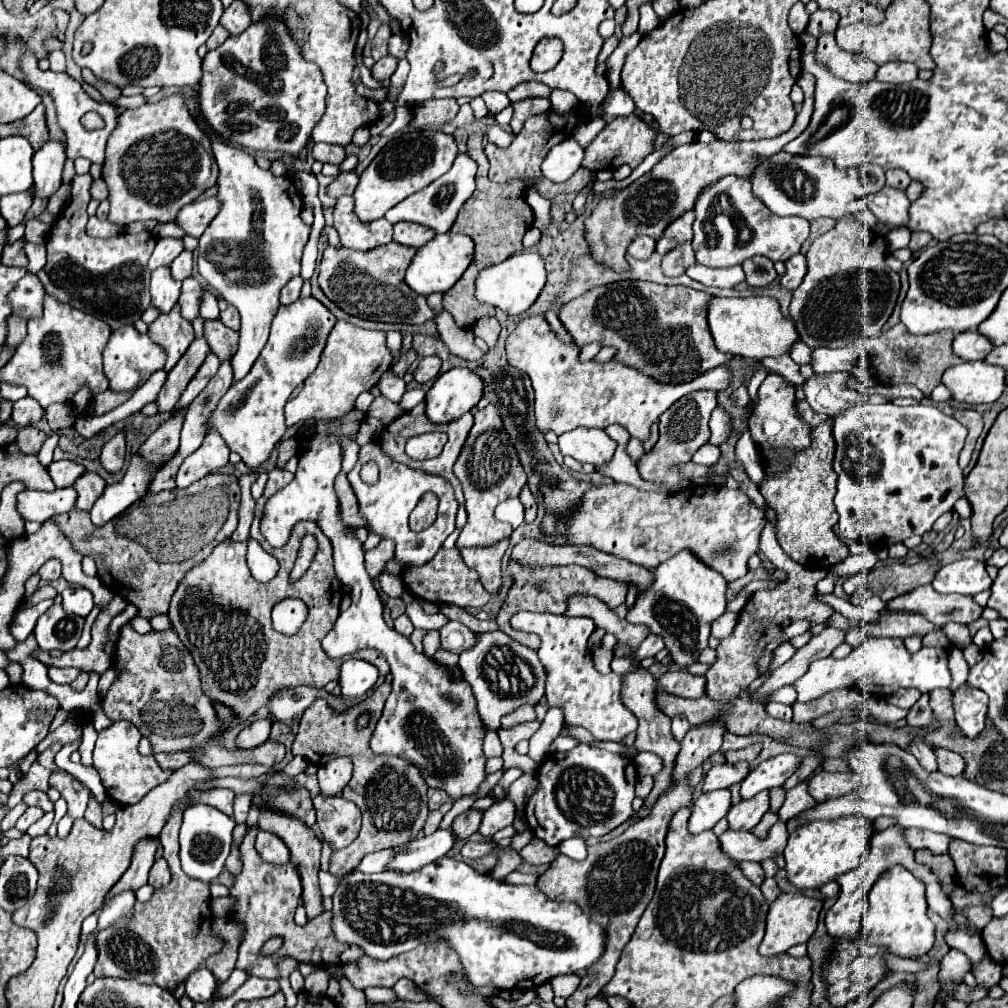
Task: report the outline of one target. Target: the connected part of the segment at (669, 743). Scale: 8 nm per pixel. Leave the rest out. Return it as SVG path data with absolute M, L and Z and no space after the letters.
M634 663L634 671L624 675L624 687L622 687L622 703L636 715L638 719L638 731L636 731L636 749L638 751L650 751L654 755L658 755L662 759L662 771L654 775L654 787L650 791L650 795L644 799L644 807L636 813L636 819L642 819L646 817L656 799L670 787L670 781L672 781L672 769L674 769L674 761L676 761L676 755L680 751L680 743L674 739L672 731L670 731L670 717L662 715L662 711L658 711L656 703L654 703L654 691L656 691L656 679L646 671L642 669L638 663Z

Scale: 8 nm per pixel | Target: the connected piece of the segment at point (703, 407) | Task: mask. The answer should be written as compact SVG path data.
M694 391L694 395L686 395L686 399L678 399L670 411L664 411L660 415L660 437L652 451L648 451L638 461L638 471L644 481L664 485L668 489L674 489L680 483L692 483L694 479L686 479L680 471L680 467L688 461L692 461L692 455L710 439L710 413L716 407L716 393L714 391Z

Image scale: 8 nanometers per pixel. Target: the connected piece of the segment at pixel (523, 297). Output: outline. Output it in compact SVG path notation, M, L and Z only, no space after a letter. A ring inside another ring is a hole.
M522 251L518 255L508 257L506 261L486 267L476 281L476 297L482 303L488 303L492 307L498 307L506 311L508 315L520 315L532 307L532 303L538 299L542 287L546 285L546 267L544 259L538 253Z

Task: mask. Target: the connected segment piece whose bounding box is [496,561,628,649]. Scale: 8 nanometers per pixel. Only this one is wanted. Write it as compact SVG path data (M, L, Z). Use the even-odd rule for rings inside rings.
M510 561L508 563L508 573L512 577L512 587L504 599L504 605L496 617L498 629L506 635L510 635L512 639L516 639L518 643L522 643L530 649L539 649L540 639L535 634L522 633L522 631L514 631L510 627L510 617L518 611L536 611L536 613L554 613L554 615L562 615L566 611L566 599L570 595L596 595L598 599L602 599L610 609L622 605L626 601L626 593L628 593L628 585L614 581L614 579L606 579L606 577L598 577L594 571L582 567L582 565L564 565L564 567L542 567L538 571L526 571L522 565Z

